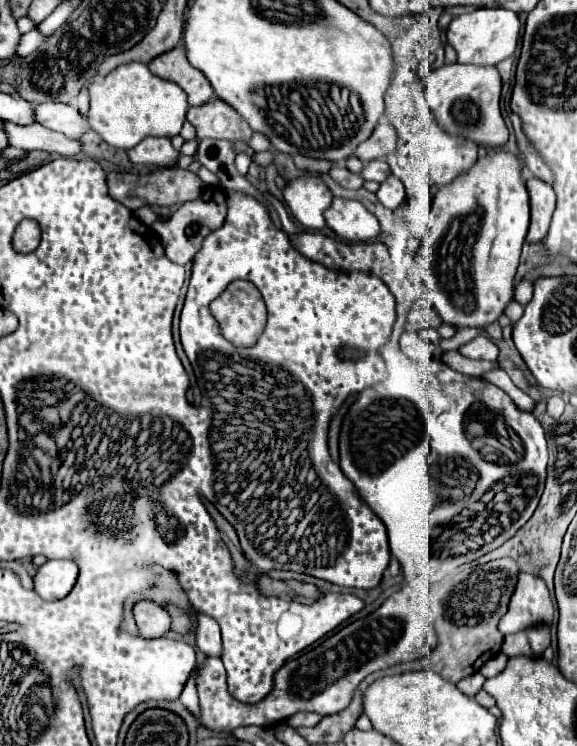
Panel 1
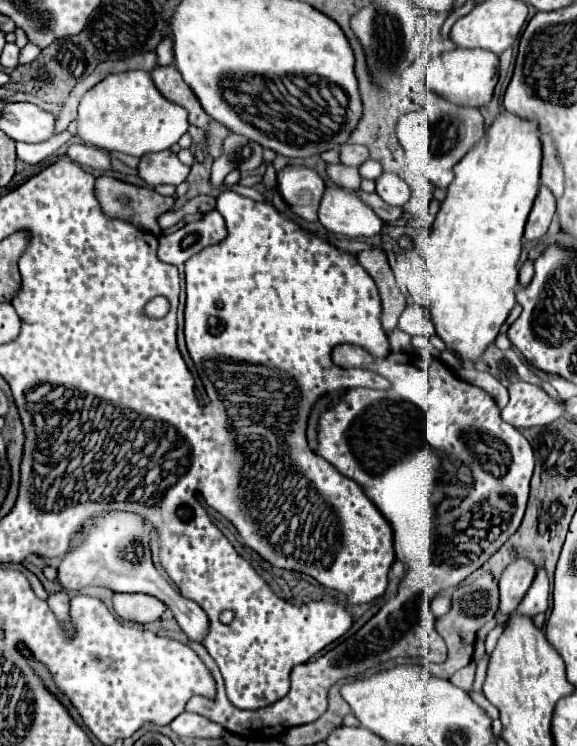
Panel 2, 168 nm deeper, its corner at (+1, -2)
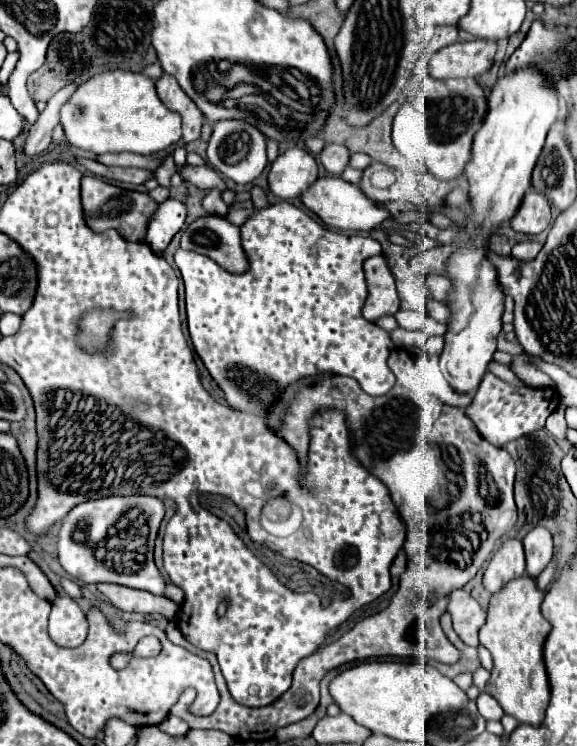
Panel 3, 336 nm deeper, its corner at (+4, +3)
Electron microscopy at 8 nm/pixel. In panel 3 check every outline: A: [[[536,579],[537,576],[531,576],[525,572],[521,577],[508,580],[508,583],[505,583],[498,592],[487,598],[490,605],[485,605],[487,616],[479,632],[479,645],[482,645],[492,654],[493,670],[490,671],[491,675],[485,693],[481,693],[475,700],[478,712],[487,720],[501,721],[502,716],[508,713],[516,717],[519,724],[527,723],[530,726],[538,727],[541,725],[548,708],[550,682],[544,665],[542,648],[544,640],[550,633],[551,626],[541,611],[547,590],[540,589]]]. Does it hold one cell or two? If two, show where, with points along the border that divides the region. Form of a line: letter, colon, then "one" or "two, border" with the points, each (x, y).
A: two, border (485, 692), (496, 701), (505, 712)

